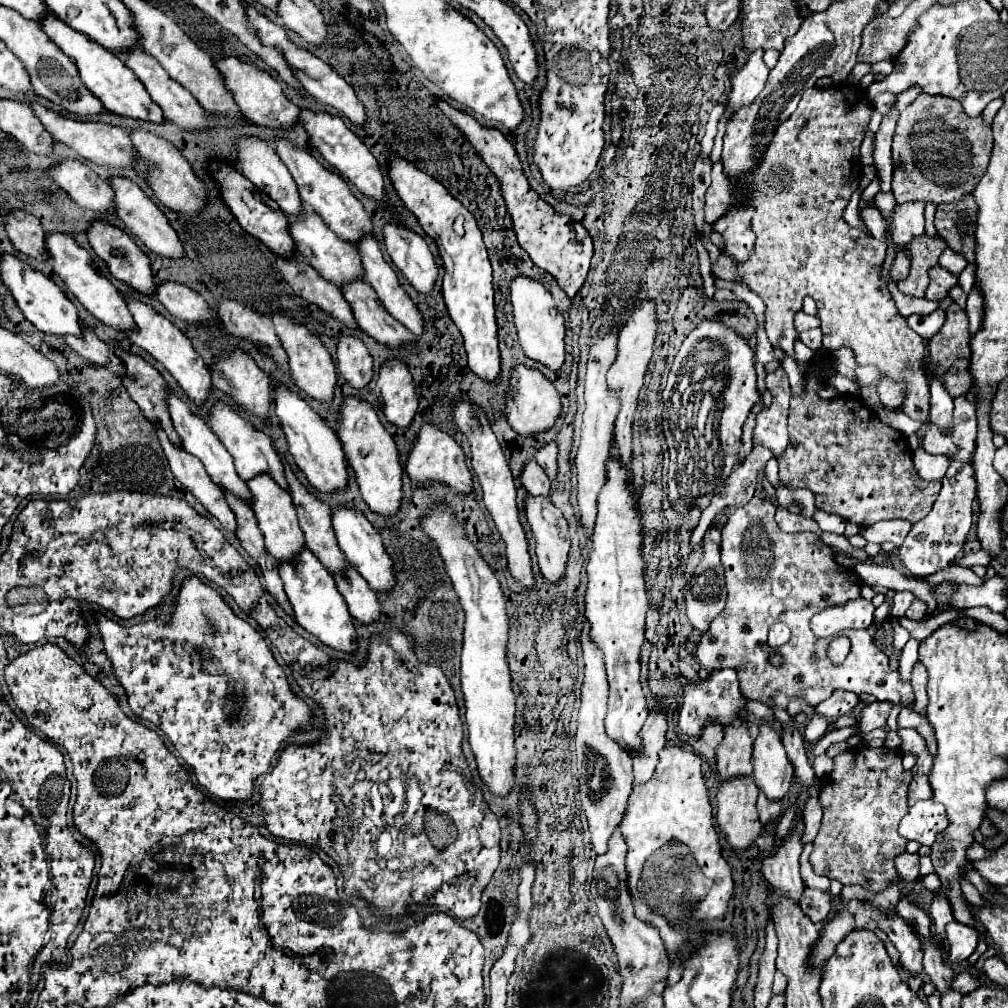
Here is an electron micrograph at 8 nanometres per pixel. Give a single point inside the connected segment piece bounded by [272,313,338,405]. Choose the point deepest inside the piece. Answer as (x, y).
(312, 369)

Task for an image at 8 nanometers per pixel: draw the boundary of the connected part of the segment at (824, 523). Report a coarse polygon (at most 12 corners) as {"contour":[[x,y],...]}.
{"contour":[[814,513],[822,531],[842,535],[846,523],[838,515]]}

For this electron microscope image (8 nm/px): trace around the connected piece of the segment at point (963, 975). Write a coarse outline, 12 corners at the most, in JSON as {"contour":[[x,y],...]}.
{"contour":[[964,971],[952,986],[965,995],[980,987],[976,975]]}

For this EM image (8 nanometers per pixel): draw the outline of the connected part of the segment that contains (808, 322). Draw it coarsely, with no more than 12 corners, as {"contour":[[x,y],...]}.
{"contour":[[796,313],[796,331],[820,327],[818,317]]}

